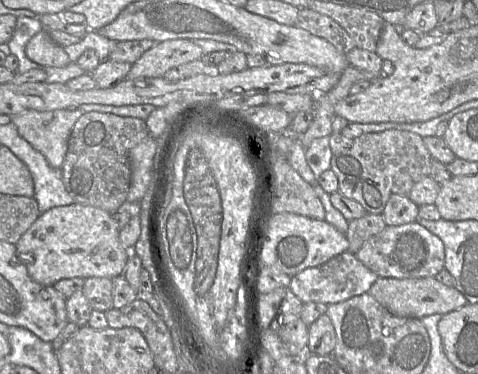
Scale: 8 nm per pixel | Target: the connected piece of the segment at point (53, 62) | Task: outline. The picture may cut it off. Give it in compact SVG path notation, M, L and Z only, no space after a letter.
M46 32L33 36L26 46L28 58L42 67L65 67L70 63L64 48L55 43Z

